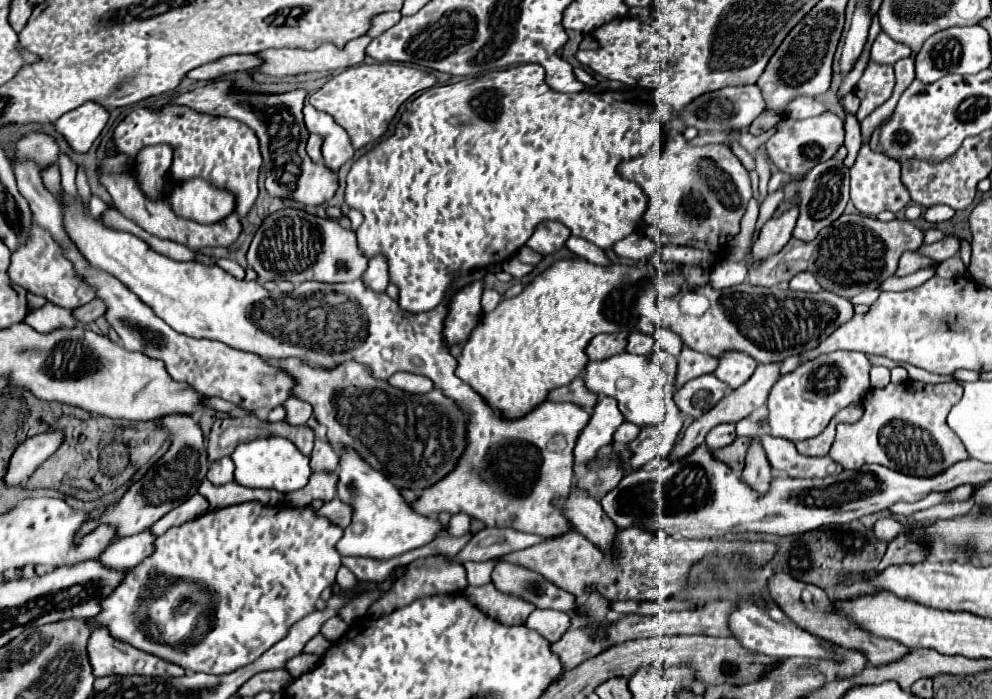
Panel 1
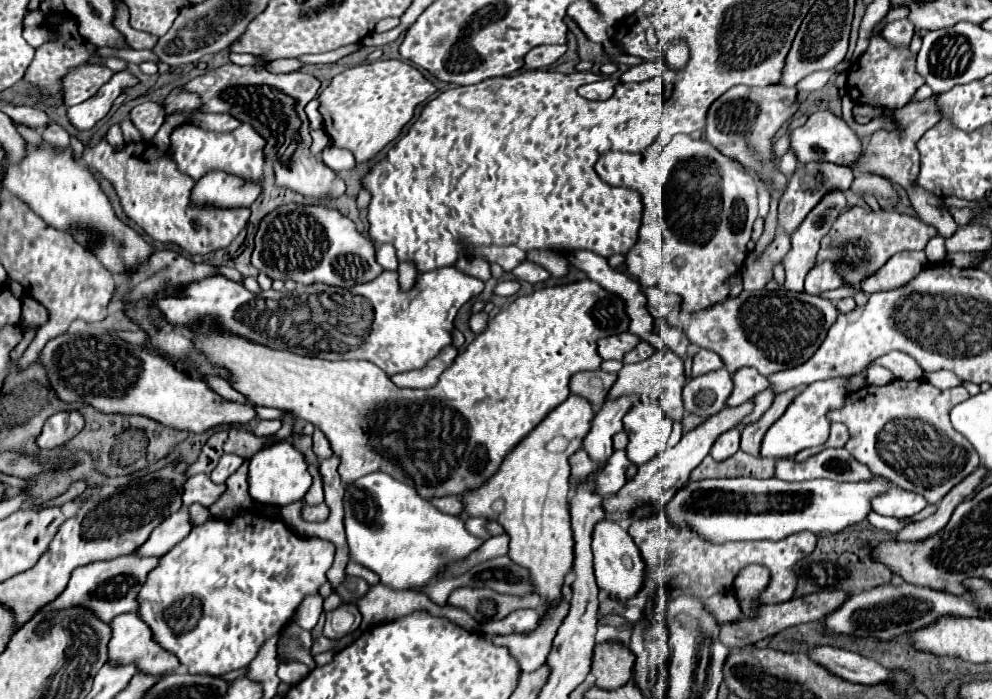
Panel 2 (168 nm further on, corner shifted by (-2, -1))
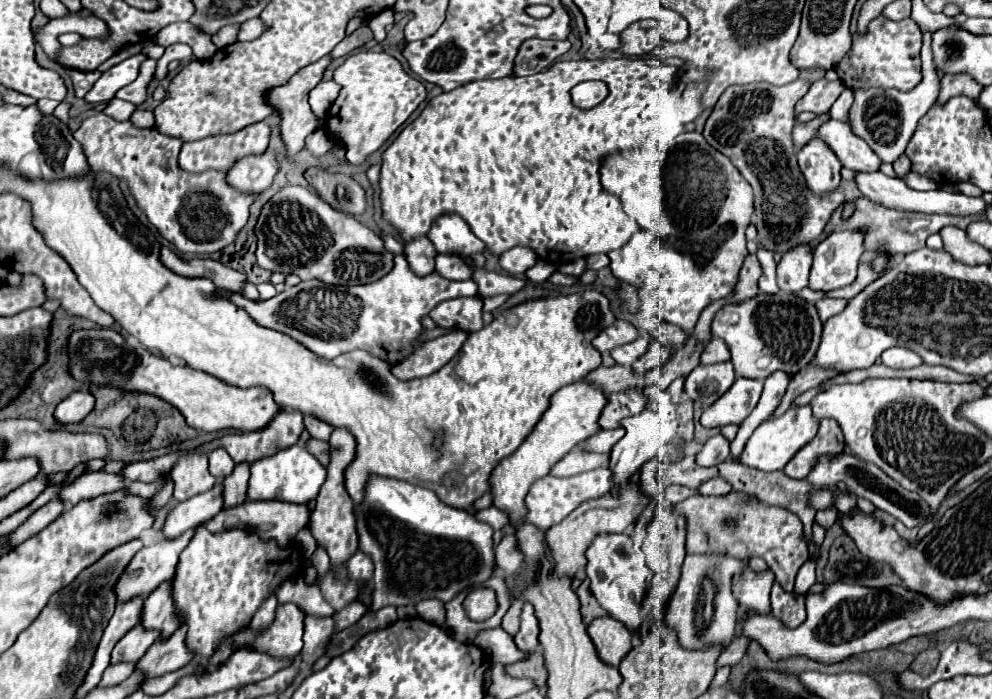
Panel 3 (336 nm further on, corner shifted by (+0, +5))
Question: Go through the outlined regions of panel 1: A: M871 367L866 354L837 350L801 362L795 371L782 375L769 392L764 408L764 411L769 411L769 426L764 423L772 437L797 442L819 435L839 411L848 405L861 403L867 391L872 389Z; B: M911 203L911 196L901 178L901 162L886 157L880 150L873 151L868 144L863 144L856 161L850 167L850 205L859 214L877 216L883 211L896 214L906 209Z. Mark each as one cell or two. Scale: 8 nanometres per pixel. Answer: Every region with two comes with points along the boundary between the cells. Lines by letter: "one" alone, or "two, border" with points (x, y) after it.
A: one
B: one

